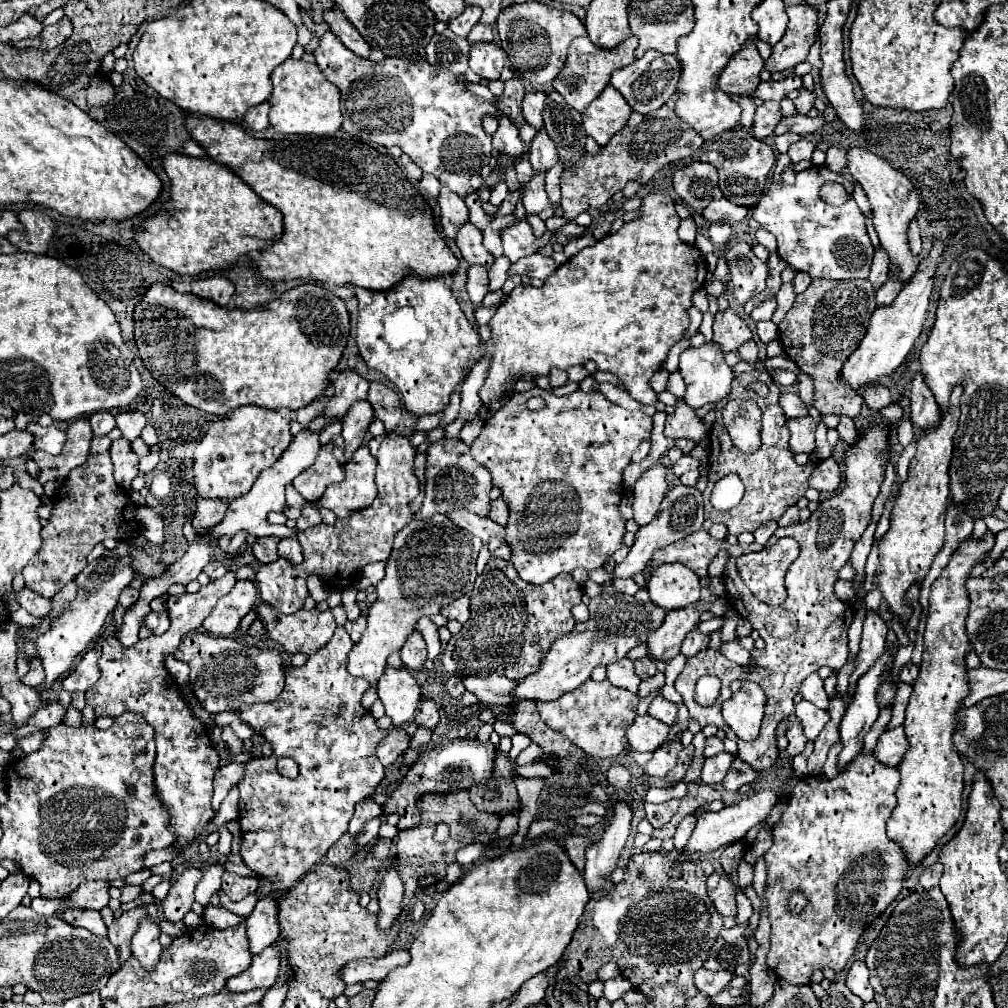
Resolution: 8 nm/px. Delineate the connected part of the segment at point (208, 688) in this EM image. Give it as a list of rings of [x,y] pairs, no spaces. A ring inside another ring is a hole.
[[[196,631],[194,635],[182,639],[174,657],[188,663],[190,685],[196,689],[196,695],[202,689],[200,701],[208,713],[232,711],[250,703],[270,703],[284,689],[284,663],[276,649],[248,647],[244,641],[234,637],[218,637]]]

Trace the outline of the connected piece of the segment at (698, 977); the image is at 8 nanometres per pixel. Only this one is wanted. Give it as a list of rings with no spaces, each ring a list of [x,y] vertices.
[[[700,967],[700,971],[696,971],[694,975],[694,983],[698,987],[698,991],[704,991],[708,995],[718,995],[720,991],[724,991],[728,987],[728,983],[736,977],[736,973],[732,971],[708,971],[704,967]]]

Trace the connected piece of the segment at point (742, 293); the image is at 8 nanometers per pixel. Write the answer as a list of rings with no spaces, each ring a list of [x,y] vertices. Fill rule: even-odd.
[[[734,243],[728,247],[724,255],[730,281],[732,281],[732,295],[742,305],[752,297],[764,291],[764,283],[768,277],[766,263],[760,261],[748,243]]]

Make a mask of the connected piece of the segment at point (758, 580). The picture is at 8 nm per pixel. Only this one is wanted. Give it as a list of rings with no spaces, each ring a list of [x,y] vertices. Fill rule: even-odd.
[[[784,537],[772,547],[738,557],[736,569],[756,599],[766,605],[782,605],[786,599],[784,575],[796,557],[798,543],[792,537]]]

